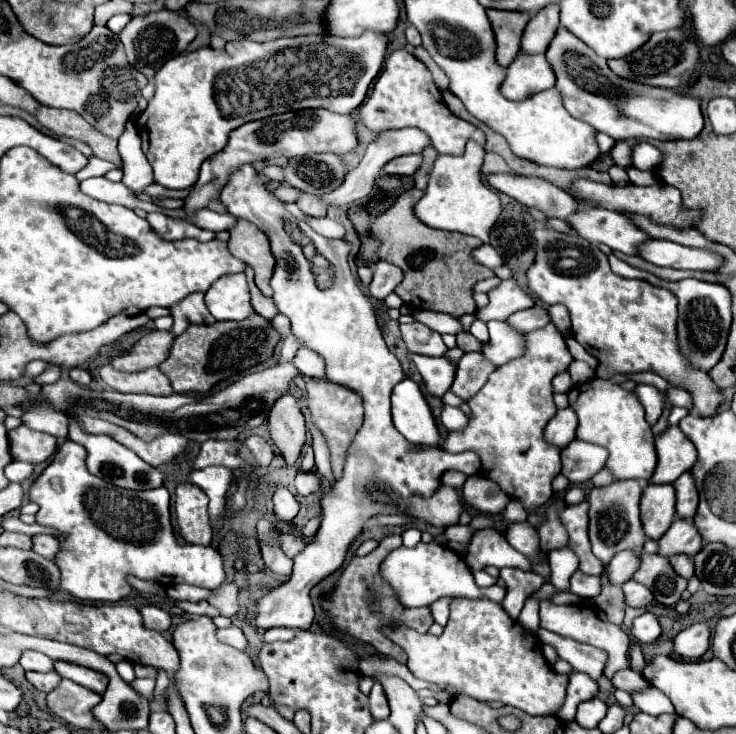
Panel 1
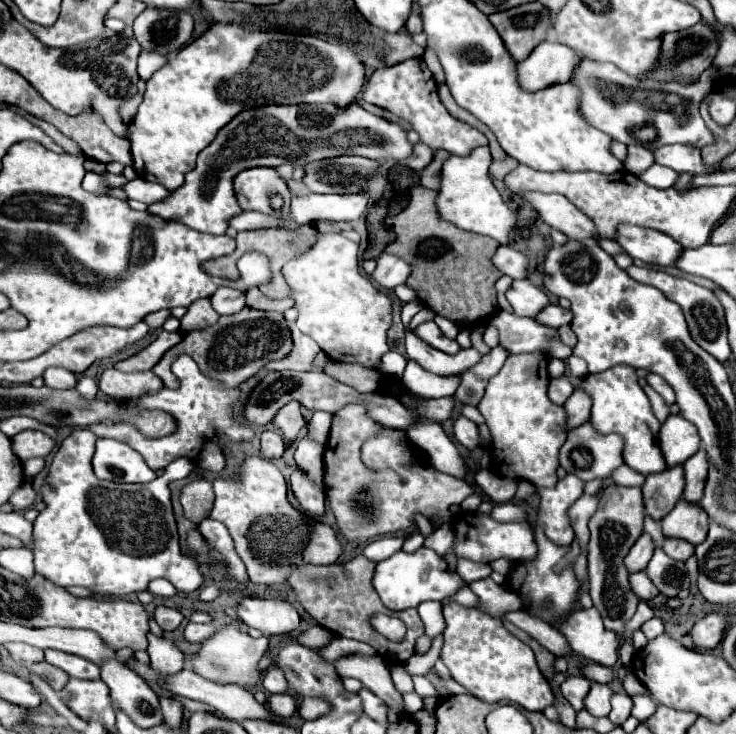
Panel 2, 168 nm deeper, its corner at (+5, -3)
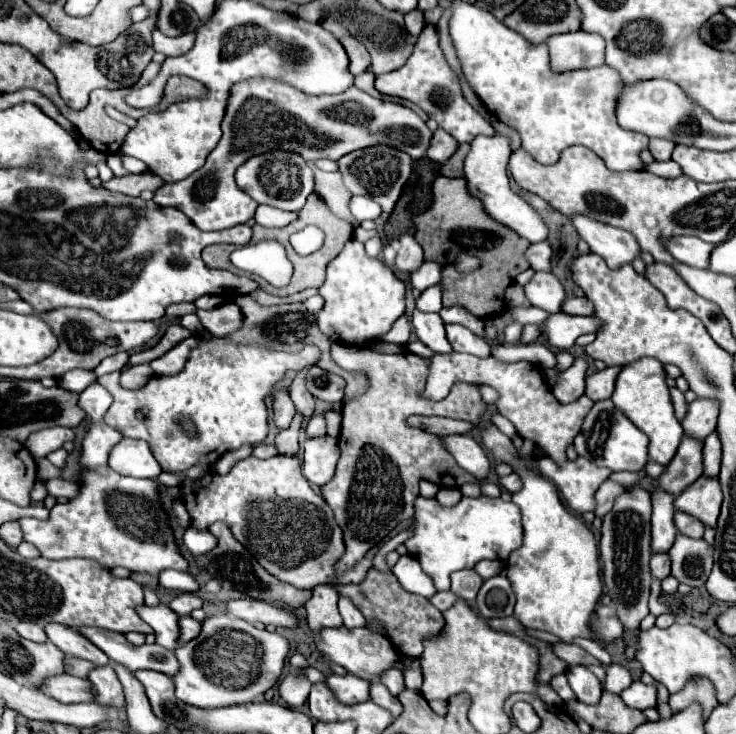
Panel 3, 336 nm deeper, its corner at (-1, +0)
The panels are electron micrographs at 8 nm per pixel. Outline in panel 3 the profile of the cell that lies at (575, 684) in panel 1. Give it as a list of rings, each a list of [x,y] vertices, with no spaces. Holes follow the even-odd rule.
[[[581,664],[569,666],[567,668],[567,678],[569,678],[569,684],[571,684],[579,702],[599,704],[603,686],[601,686],[599,678],[587,666],[581,666]]]

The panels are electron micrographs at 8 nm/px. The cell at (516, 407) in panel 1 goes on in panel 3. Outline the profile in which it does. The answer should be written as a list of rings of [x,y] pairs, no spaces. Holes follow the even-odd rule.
[[[435,354],[431,358],[431,370],[425,390],[421,392],[423,398],[433,402],[443,400],[450,392],[450,387],[456,382],[467,382],[477,385],[493,386],[501,398],[497,400],[497,410],[507,420],[511,420],[521,438],[533,440],[549,458],[555,462],[565,460],[565,448],[573,442],[579,434],[585,414],[591,410],[593,400],[589,396],[581,396],[573,404],[561,404],[553,398],[549,384],[543,378],[543,370],[531,362],[499,362],[495,356],[477,358],[469,354]]]

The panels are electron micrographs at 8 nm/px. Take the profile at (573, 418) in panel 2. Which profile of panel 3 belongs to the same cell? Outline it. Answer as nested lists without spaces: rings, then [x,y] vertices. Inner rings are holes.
[[[609,366],[601,372],[595,372],[593,376],[587,378],[585,394],[589,394],[589,398],[593,398],[595,402],[601,398],[611,398],[619,372],[621,372],[621,366]]]

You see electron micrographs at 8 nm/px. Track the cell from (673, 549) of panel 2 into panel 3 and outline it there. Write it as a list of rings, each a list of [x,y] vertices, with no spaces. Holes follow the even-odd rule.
[[[675,510],[675,526],[679,528],[681,534],[689,534],[691,538],[703,538],[705,532],[705,524],[701,520],[681,510]]]

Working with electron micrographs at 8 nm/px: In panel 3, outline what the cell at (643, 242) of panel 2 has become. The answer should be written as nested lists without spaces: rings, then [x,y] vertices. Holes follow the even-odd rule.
[[[695,236],[671,238],[671,240],[665,240],[665,246],[677,260],[695,268],[709,268],[709,256],[711,256],[711,250],[715,248],[713,244],[703,242]]]

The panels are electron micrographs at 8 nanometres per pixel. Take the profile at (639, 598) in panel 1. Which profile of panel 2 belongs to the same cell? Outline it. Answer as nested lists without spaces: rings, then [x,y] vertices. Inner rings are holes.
[[[645,571],[633,573],[633,575],[629,577],[629,583],[631,583],[633,593],[635,593],[639,599],[643,599],[643,601],[649,601],[649,599],[653,599],[653,597],[659,593],[659,591],[655,589],[655,585],[651,585],[649,577],[645,575]]]

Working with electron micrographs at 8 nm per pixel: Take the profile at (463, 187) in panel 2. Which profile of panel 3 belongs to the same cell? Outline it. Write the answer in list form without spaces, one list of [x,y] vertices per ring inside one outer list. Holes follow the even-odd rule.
[[[503,134],[477,136],[471,142],[471,152],[465,158],[465,178],[469,182],[469,190],[471,194],[477,194],[477,198],[485,202],[485,210],[489,210],[491,218],[497,218],[497,222],[505,222],[505,226],[517,230],[517,234],[521,234],[529,242],[547,240],[549,228],[539,216],[539,212],[533,206],[529,206],[521,196],[517,196],[509,186],[507,178],[509,156],[511,156],[511,140],[507,136]]]

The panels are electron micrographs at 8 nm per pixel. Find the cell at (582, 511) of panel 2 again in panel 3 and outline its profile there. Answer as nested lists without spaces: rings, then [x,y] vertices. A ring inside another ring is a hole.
[[[613,480],[603,482],[601,488],[597,490],[597,510],[595,510],[595,516],[605,516],[613,508],[615,498],[621,496],[623,492],[625,492],[623,484],[613,482]]]

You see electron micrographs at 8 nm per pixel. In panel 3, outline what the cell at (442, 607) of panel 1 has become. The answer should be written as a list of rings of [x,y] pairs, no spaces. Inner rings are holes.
[[[401,556],[399,562],[393,566],[393,574],[401,586],[409,592],[421,594],[425,598],[431,598],[437,592],[431,576],[423,572],[421,564],[413,556]]]

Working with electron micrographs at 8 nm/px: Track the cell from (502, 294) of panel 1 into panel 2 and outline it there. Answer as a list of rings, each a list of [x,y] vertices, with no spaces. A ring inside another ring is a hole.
[[[527,279],[513,281],[505,297],[513,307],[513,315],[517,317],[533,317],[533,313],[539,313],[539,309],[549,305],[549,297]]]

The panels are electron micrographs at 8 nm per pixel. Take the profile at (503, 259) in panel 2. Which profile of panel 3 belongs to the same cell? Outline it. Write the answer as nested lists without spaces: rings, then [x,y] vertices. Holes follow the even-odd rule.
[[[537,242],[537,244],[531,244],[529,250],[525,252],[525,258],[529,260],[531,268],[533,270],[551,270],[551,246],[549,242]]]

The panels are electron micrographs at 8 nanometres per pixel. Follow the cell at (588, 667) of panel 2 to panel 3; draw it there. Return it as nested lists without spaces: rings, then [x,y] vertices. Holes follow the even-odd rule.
[[[555,642],[551,644],[555,656],[559,656],[561,660],[565,660],[569,666],[573,664],[585,664],[585,666],[591,666],[591,664],[601,664],[597,662],[589,652],[585,652],[581,646],[577,644],[565,644],[565,642]]]

